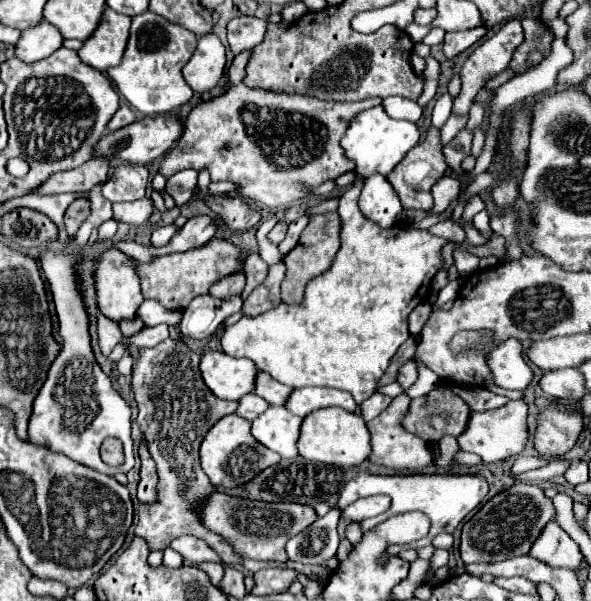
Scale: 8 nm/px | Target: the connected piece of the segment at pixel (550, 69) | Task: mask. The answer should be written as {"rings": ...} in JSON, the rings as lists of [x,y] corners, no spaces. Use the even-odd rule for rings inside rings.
{"rings":[[[560,39],[560,43],[554,43],[552,47],[552,53],[544,59],[544,63],[540,63],[540,67],[534,67],[522,75],[516,75],[514,79],[510,79],[508,83],[500,85],[496,91],[492,91],[492,97],[490,97],[490,107],[488,107],[488,117],[490,117],[490,125],[488,125],[488,135],[486,135],[486,141],[484,141],[484,149],[476,161],[476,167],[472,171],[472,175],[480,175],[488,169],[488,165],[492,163],[492,157],[494,157],[494,151],[496,151],[496,139],[498,139],[498,129],[500,129],[500,123],[502,123],[502,117],[506,113],[506,109],[510,109],[512,105],[520,105],[526,97],[534,97],[538,93],[546,93],[546,91],[552,91],[554,85],[556,85],[556,75],[558,71],[568,65],[572,61],[572,51],[566,47],[564,39]]]}

